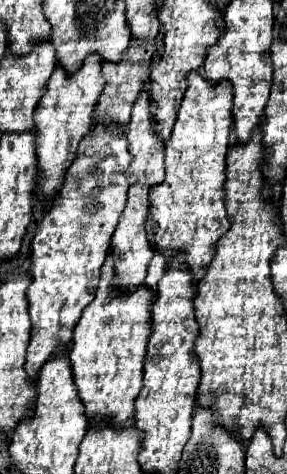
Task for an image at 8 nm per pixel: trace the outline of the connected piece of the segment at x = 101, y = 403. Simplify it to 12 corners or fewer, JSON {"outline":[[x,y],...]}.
{"outline":[[115,259],[75,325],[87,417],[133,417],[157,295],[111,291]]}

